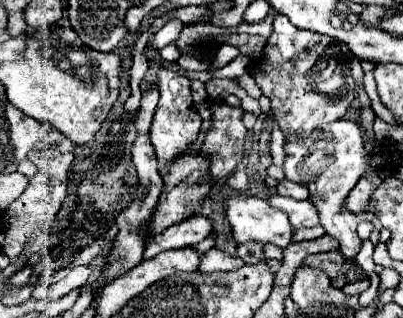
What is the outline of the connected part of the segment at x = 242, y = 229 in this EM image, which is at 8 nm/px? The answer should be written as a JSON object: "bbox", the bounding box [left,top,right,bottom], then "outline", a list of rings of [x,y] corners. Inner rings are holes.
{"bbox":[225,195,293,249],"outline":[[[233,195],[225,201],[225,213],[237,243],[261,241],[275,243],[281,249],[293,243],[293,227],[287,213],[273,209],[265,199]]]}

